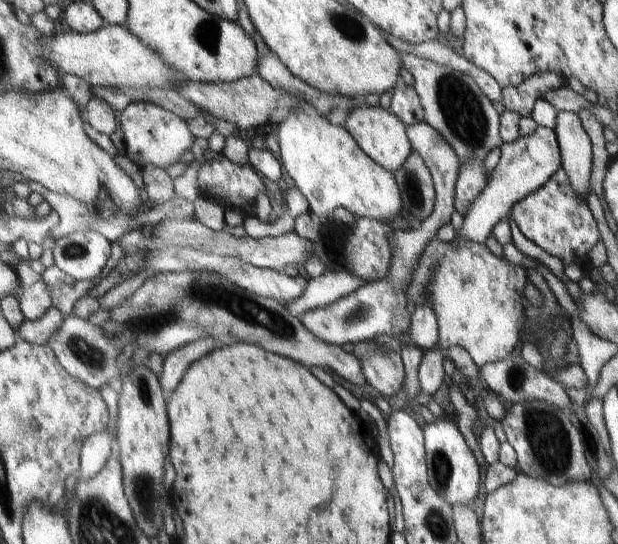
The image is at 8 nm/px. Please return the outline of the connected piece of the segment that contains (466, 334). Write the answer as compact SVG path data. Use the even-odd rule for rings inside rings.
M458 237L452 244L436 239L426 247L419 267L409 275L411 283L406 298L411 299L416 306L422 300L431 303L437 315L440 347L447 350L451 346L466 349L478 369L487 363L506 359L518 342L532 344L541 331L541 325L538 322L533 325L522 308L524 289L530 283L527 271L522 266L509 263L505 258L495 257L485 244L466 242Z

